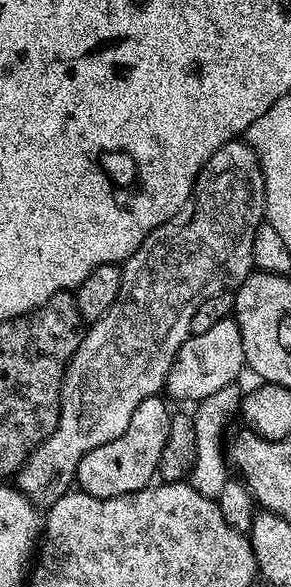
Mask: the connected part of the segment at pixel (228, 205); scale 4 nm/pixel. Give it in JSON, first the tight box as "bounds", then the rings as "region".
{"bounds":[17,141,266,509],"region":[[[246,141],[226,143],[225,145],[221,145],[221,149],[217,149],[217,153],[213,153],[213,157],[209,157],[209,161],[205,161],[201,173],[195,178],[195,187],[191,190],[191,196],[187,204],[172,219],[165,221],[157,229],[153,229],[153,233],[149,233],[149,237],[145,237],[145,241],[140,247],[122,264],[123,284],[119,290],[117,301],[102,317],[94,320],[86,328],[81,345],[74,357],[71,358],[71,362],[67,365],[67,371],[63,375],[63,393],[59,404],[59,424],[57,425],[57,429],[53,429],[50,437],[28,457],[27,462],[17,472],[17,486],[19,490],[36,507],[49,509],[61,496],[66,495],[68,491],[72,490],[75,483],[77,465],[81,461],[81,457],[85,457],[85,453],[89,453],[89,449],[97,449],[97,445],[105,445],[105,441],[113,441],[113,437],[121,437],[121,433],[125,433],[125,429],[129,425],[129,417],[133,417],[133,409],[137,409],[137,405],[141,405],[141,401],[145,401],[154,395],[159,395],[164,390],[169,369],[173,365],[173,361],[177,357],[181,345],[187,340],[188,335],[191,334],[191,322],[193,321],[193,313],[197,313],[197,305],[201,305],[201,301],[205,301],[217,293],[238,287],[239,284],[247,279],[247,276],[251,274],[255,267],[255,262],[253,261],[255,229],[259,226],[261,216],[266,212],[266,209],[265,181],[263,180],[257,153]]]}

